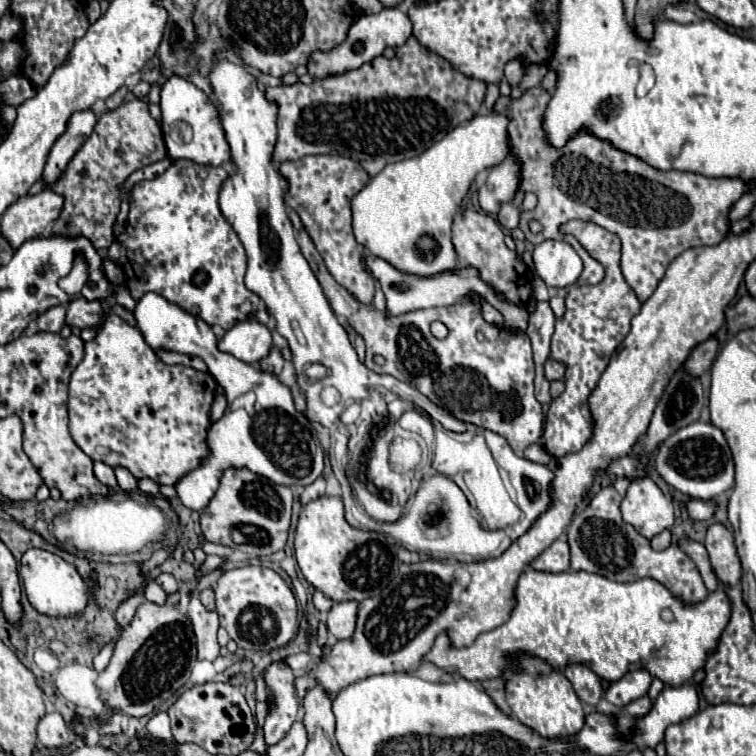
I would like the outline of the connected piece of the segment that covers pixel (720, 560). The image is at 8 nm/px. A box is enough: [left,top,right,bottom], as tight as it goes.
[705,525,741,587]

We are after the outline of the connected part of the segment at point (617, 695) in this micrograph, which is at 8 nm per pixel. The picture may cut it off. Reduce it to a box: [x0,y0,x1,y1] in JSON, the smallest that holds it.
[605,669,653,707]

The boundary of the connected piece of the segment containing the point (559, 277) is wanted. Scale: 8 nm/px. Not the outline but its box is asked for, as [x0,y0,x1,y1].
[533,241,583,289]

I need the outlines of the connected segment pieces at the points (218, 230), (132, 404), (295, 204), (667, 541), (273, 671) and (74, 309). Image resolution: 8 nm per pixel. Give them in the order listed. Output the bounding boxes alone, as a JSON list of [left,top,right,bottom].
[[109,159,261,329],[69,313,217,485],[279,155,375,303],[651,529,671,551],[261,659,299,745],[67,299,101,327]]

